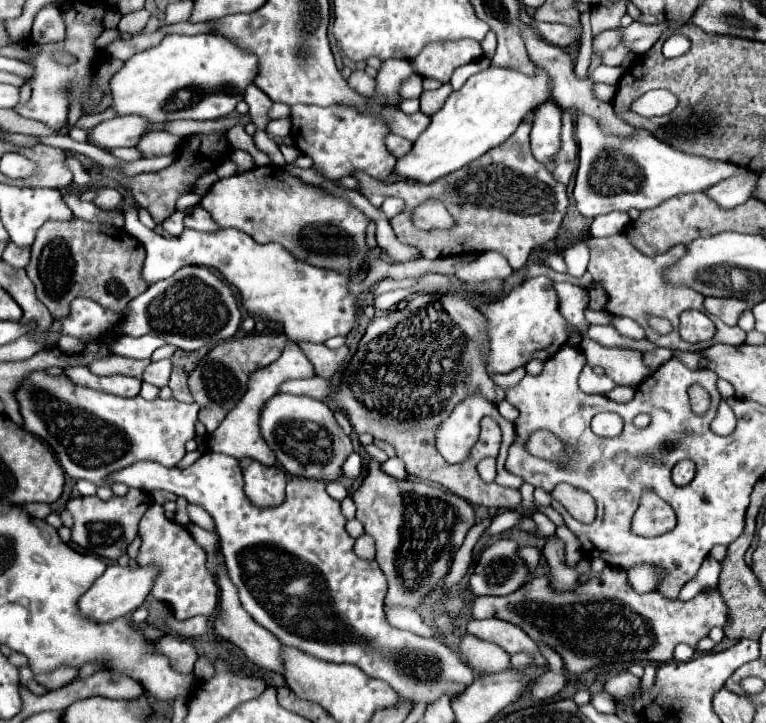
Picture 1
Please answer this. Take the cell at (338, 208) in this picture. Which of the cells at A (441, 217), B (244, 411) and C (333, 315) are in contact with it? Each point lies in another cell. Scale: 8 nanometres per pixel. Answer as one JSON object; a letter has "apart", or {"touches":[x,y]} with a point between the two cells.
{"A":"apart","B":"apart","C":{"touches":[287,251]}}

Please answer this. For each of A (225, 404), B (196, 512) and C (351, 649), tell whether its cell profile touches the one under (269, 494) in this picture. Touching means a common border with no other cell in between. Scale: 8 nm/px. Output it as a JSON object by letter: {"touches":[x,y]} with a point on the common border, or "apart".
{"A":"apart","B":"apart","C":{"touches":[249,498]}}

